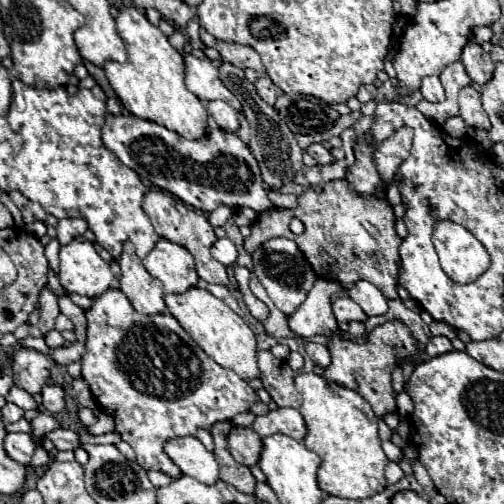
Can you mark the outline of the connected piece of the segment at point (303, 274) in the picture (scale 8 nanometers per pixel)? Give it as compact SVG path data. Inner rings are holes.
M272 238L266 244L262 244L256 252L252 252L252 264L254 264L252 272L256 274L260 284L266 288L276 308L282 310L284 314L292 314L300 306L300 302L304 302L306 294L312 290L318 278L312 266L308 264L308 260L304 258L304 254L300 252L298 244L288 238Z

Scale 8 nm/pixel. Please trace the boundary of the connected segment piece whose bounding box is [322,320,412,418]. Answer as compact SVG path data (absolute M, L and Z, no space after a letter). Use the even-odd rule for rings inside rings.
M398 320L377 326L368 336L368 342L364 342L364 344L346 340L344 336L334 336L328 342L332 362L328 368L324 368L322 376L328 378L328 382L336 382L344 388L356 390L362 398L368 400L374 414L378 418L384 418L386 414L394 413L397 410L396 396L393 394L393 387L390 384L390 380L392 380L390 372L392 372L392 366L396 360L408 358L408 354L410 354L408 338L412 338L410 330Z

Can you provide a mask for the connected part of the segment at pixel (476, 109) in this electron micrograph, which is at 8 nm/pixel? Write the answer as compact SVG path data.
M466 86L460 90L458 102L460 102L460 116L466 124L474 128L490 128L488 114L480 104L480 94L472 86Z

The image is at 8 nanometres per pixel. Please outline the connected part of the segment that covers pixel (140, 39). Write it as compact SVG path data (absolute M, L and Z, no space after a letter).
M122 6L118 10L116 28L126 44L128 60L124 64L108 60L104 64L104 72L124 108L142 120L150 120L178 132L182 138L202 138L208 128L208 112L184 86L182 54L170 46L162 30L154 26L136 6Z

